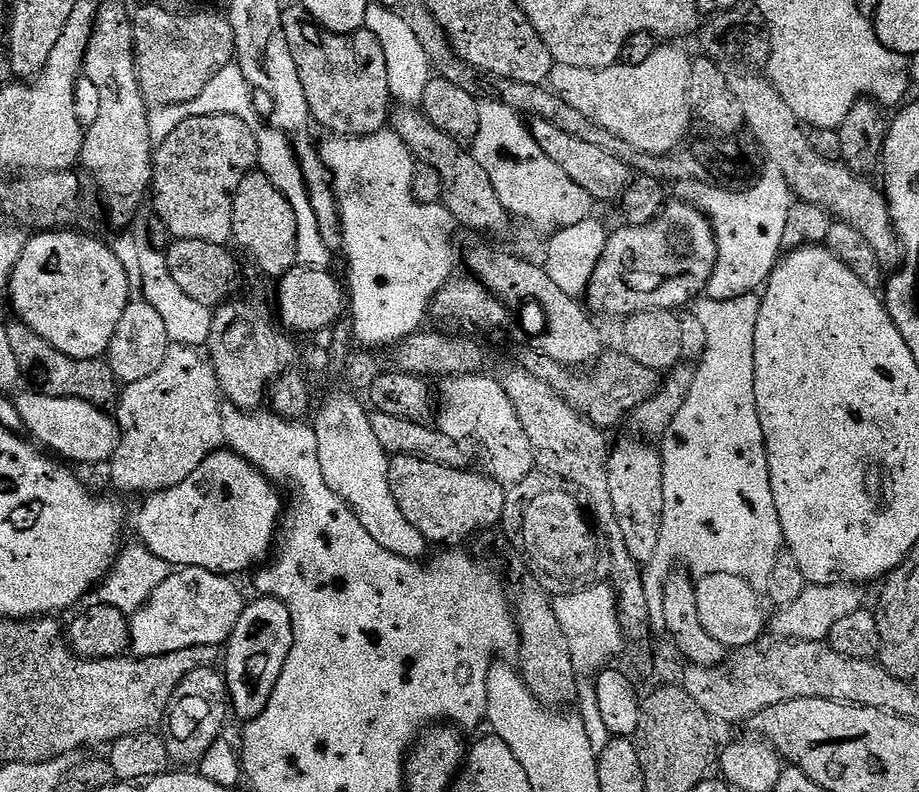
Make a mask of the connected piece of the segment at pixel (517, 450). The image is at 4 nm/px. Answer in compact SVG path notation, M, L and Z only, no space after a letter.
M488 374L450 376L441 379L439 384L438 427L442 434L446 434L452 440L473 440L474 443L480 444L481 450L484 451L483 467L487 475L499 484L511 486L534 472L530 438L526 438L526 430L522 430L522 422L518 420L514 402L510 402L499 379L491 380Z

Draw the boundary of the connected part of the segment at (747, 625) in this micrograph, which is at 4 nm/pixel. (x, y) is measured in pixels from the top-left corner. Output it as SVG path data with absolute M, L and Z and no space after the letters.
M718 573L702 576L696 580L698 615L706 634L714 638L725 650L745 648L756 643L766 632L766 616L760 605L761 593L746 578L738 574Z

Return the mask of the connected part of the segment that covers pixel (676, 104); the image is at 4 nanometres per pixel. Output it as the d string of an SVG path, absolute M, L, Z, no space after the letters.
M660 46L640 66L617 62L609 68L571 68L556 64L546 84L574 110L622 138L633 150L667 156L685 143L684 135L694 121L690 103L692 61L693 57L680 48Z

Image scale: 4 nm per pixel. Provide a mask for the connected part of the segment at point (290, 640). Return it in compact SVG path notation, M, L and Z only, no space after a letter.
M261 595L256 599L260 600L253 604L252 601L245 603L222 656L222 671L228 683L231 711L243 718L259 716L266 702L270 702L270 694L274 694L274 686L278 678L282 678L282 670L294 646L294 630L288 607L273 596Z

